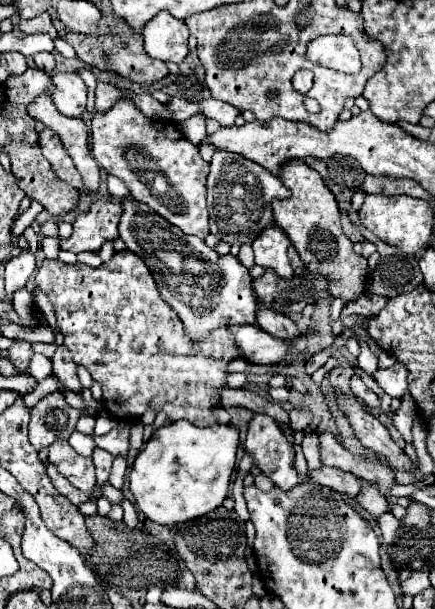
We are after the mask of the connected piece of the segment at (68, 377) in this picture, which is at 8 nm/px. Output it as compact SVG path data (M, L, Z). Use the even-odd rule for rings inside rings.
M57 346L55 354L53 354L53 374L61 380L61 384L75 392L75 394L81 394L83 386L77 378L77 366L69 354L69 350L65 350L65 346Z

